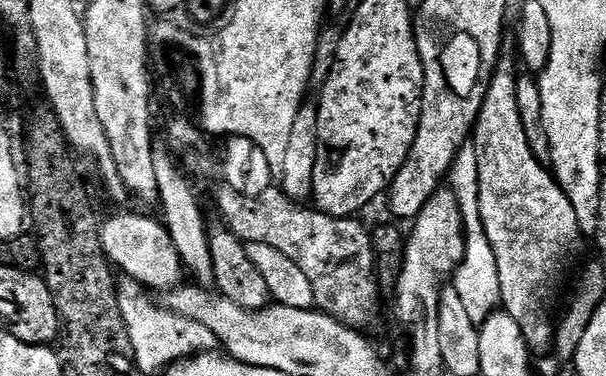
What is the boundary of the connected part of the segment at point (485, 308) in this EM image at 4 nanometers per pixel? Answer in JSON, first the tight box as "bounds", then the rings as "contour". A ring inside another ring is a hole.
{"bounds":[449,141,502,326],"contour":[[[467,141],[456,154],[454,165],[450,168],[449,187],[460,202],[460,214],[466,231],[464,258],[452,273],[452,285],[460,294],[462,305],[472,322],[481,326],[492,313],[499,311],[502,295],[500,294],[500,270],[496,270],[496,254],[492,242],[488,242],[488,234],[484,234],[484,222],[480,218],[480,166],[476,158],[473,141]]]}

